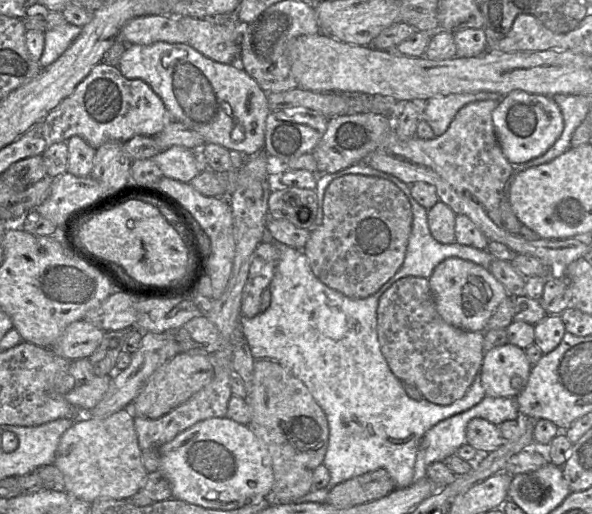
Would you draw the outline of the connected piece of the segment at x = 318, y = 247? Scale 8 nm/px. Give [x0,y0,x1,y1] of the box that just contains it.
[303,174,413,298]

